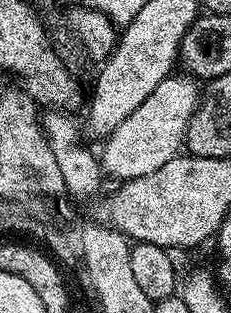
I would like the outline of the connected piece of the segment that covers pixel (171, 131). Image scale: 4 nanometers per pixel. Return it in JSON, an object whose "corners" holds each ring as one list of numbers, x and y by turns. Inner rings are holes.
{"corners":[[178,72,173,76,160,80,152,91,152,96,111,132,105,139,106,146,100,150,100,165,107,175,110,174,117,180,139,178,148,176,148,172,156,172,156,168,168,164,168,160,179,157,186,140,186,129,194,110,198,107,200,86,193,77],[198,85,198,86,197,86],[179,149,179,150,178,150]]}

